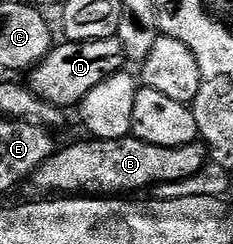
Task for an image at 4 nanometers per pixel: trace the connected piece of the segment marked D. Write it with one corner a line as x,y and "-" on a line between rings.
117,37
95,39
94,41
66,41
54,44
51,52
32,69
28,70
27,88
36,97
43,99
49,105
55,105
62,111
80,106
87,91
99,87
103,79
122,72
126,68
123,43

